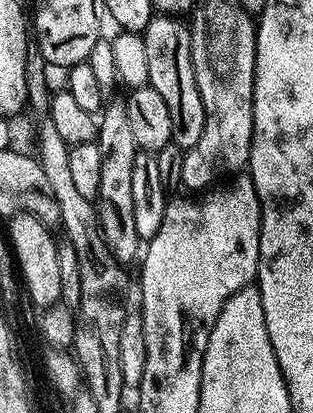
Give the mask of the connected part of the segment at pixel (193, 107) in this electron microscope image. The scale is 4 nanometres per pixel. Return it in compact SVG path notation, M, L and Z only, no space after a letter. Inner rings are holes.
M156 16L143 32L148 57L148 85L166 100L172 120L172 142L181 148L198 144L206 124L206 112L198 90L192 63L192 32L187 25L170 16Z

